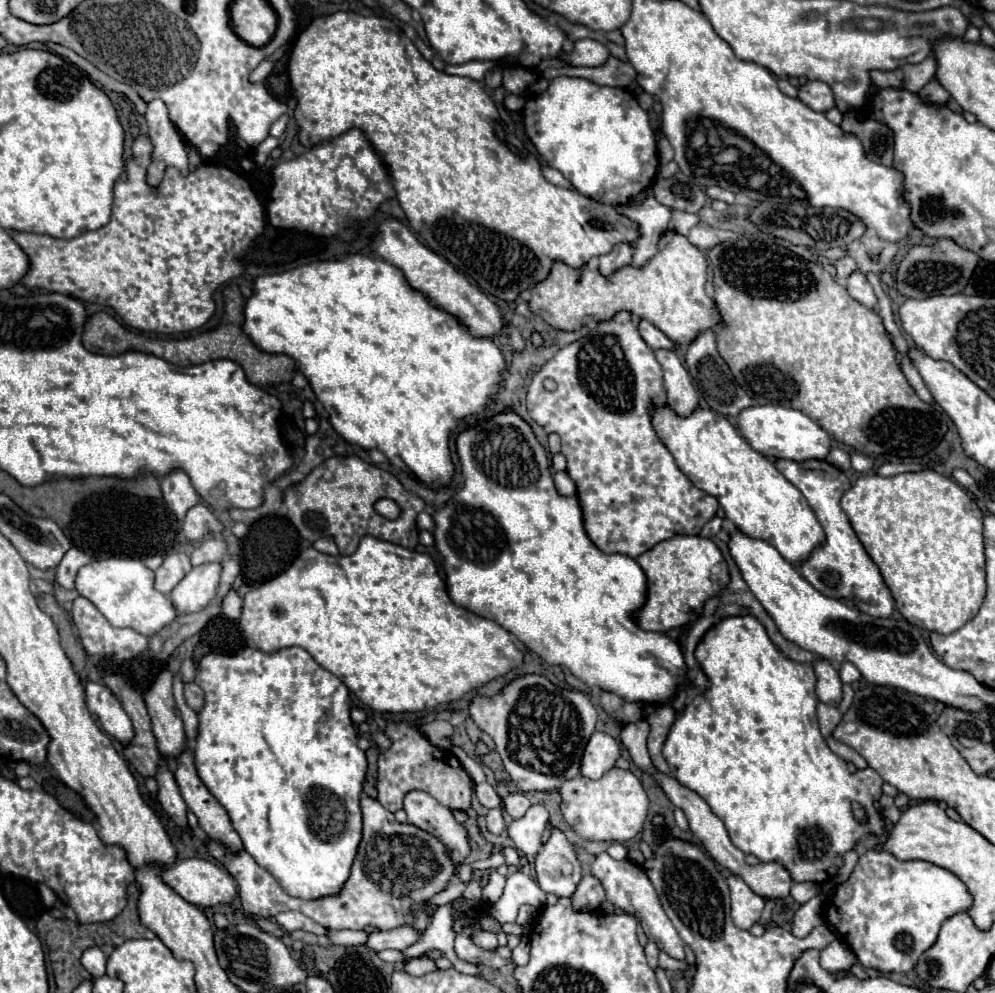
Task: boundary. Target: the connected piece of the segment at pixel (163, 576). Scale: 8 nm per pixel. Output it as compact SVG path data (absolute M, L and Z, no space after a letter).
M182 552L168 554L162 562L162 566L156 570L156 582L154 588L162 594L170 594L172 588L192 570L190 558Z

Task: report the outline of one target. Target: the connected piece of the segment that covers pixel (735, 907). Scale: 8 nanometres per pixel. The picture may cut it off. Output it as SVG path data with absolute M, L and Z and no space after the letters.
M730 876L728 886L730 886L730 900L732 900L730 904L732 920L738 928L750 930L758 922L764 910L764 900L758 894L754 894L740 876Z

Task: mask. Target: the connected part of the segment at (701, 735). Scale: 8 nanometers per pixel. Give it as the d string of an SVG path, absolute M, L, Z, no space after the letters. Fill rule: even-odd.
M754 616L724 618L712 626L698 644L696 658L710 678L710 688L686 706L672 724L664 744L670 774L708 802L712 812L724 822L732 844L744 854L754 854L760 862L782 864L794 882L820 884L836 876L844 864L844 854L858 840L866 834L884 834L884 818L874 806L882 796L882 778L872 768L850 772L848 764L824 742L816 718L814 668L788 660ZM854 800L866 808L868 824L860 824L852 816Z

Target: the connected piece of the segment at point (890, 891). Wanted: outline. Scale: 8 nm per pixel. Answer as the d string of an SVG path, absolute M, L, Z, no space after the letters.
M864 852L846 884L840 884L836 898L826 910L826 922L836 928L840 940L844 940L858 962L864 968L874 968L878 972L908 972L916 966L922 952L926 952L940 932L940 924L954 914L968 912L972 906L972 894L964 886L964 882L950 870L940 868L932 862L924 860L898 860L890 852Z

